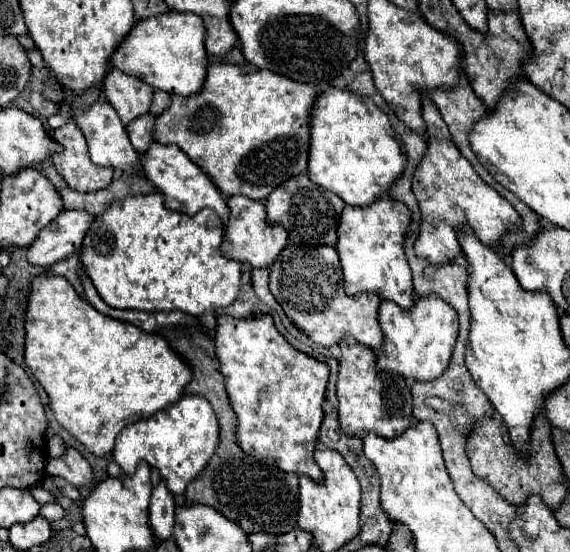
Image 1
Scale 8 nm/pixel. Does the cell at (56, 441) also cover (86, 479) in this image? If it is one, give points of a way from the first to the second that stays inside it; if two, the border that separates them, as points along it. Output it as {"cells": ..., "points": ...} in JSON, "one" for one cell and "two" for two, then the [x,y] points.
{"cells":"two","points":[[49,459],[60,459],[66,452],[67,446]]}

